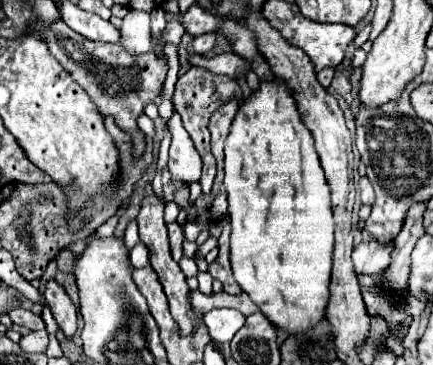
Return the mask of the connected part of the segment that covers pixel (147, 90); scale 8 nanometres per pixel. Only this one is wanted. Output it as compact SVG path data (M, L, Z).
M62 20L52 22L52 26L42 28L42 40L48 44L52 56L60 62L60 66L70 72L70 76L90 94L92 102L102 110L104 116L112 116L114 122L128 130L134 138L134 154L142 154L144 150L144 134L138 130L136 118L144 112L144 106L152 102L166 80L168 62L166 58L158 58L154 48L150 54L130 54L120 44L104 44L92 42L70 30Z

